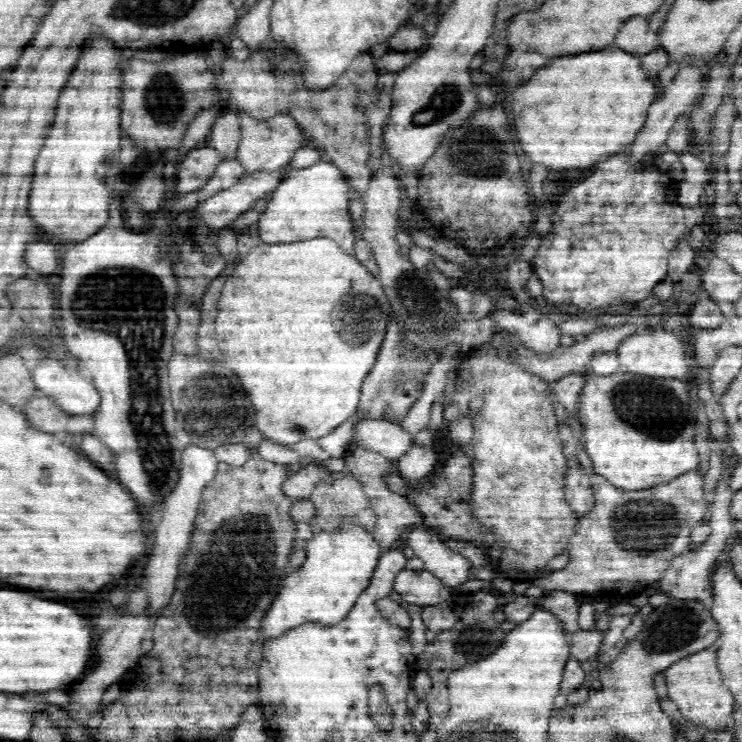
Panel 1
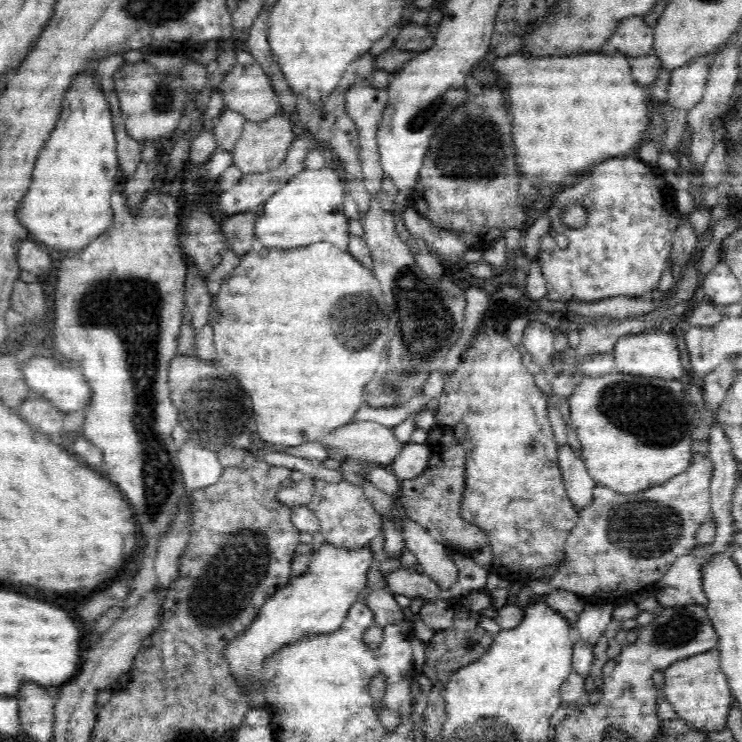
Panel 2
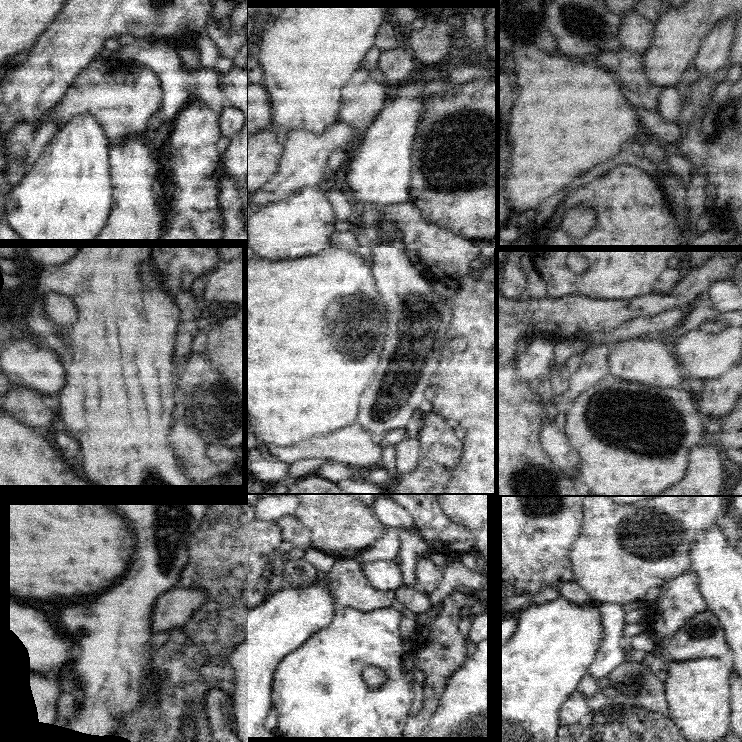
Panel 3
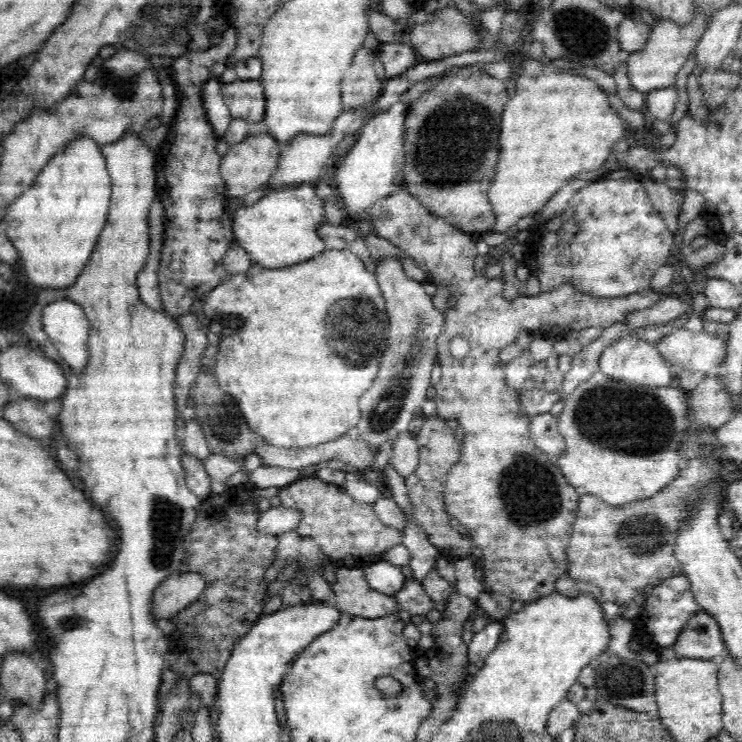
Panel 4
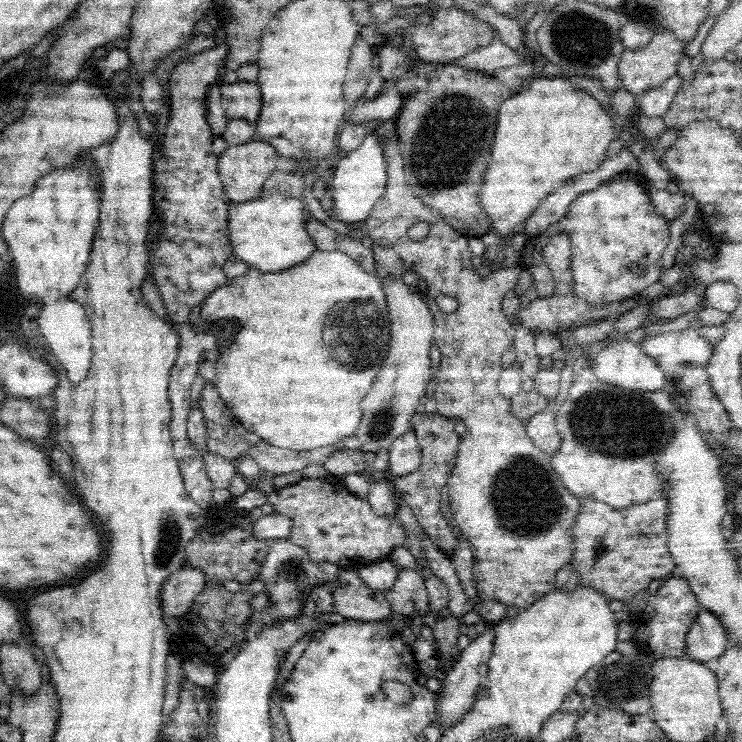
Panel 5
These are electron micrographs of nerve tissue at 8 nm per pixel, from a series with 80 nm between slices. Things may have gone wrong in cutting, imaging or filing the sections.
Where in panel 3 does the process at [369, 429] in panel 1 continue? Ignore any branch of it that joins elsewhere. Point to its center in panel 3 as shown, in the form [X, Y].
[353, 446]

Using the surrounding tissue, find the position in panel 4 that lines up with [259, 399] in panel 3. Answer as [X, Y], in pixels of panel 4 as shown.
[260, 401]

